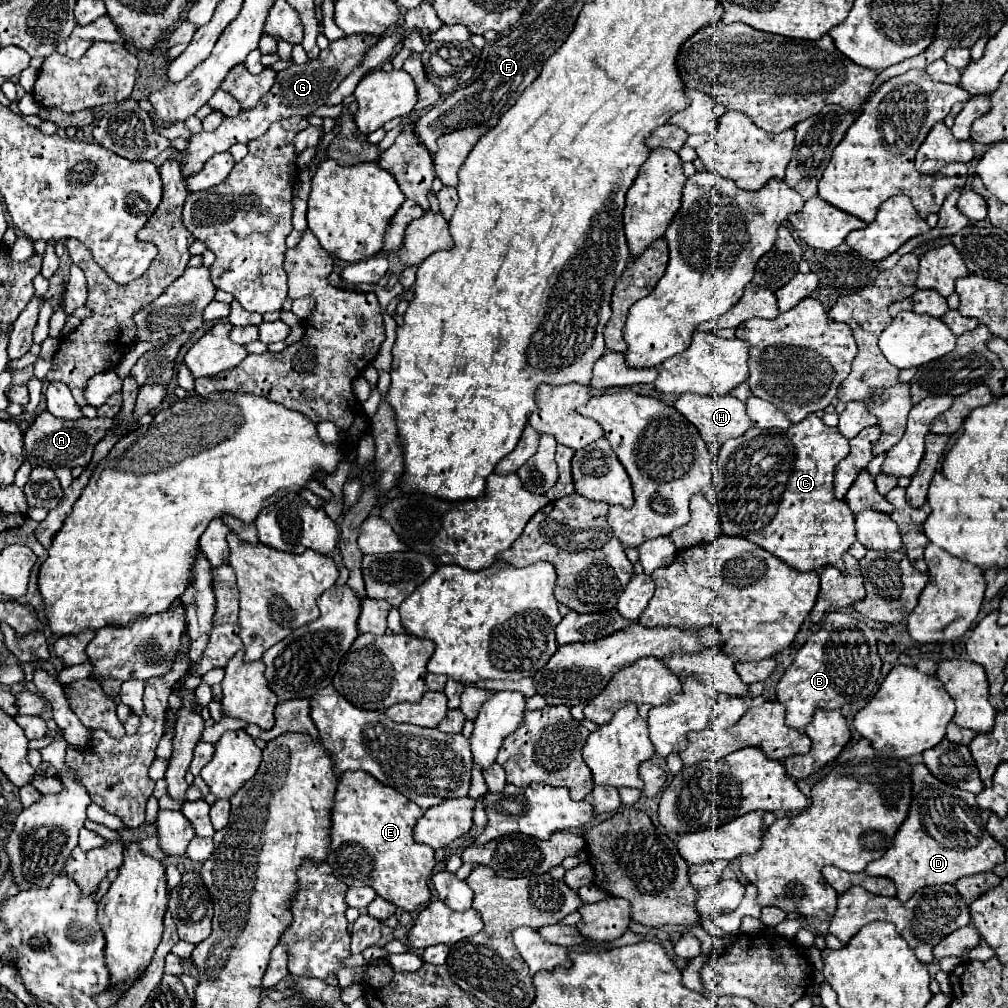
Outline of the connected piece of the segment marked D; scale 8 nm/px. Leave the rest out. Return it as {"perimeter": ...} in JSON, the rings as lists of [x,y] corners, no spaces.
{"perimeter":[[[915,764],[911,768],[911,806],[909,806],[907,820],[897,830],[891,850],[887,850],[879,860],[869,862],[865,872],[871,876],[891,878],[897,886],[897,898],[907,902],[909,896],[913,896],[913,892],[917,888],[933,886],[933,884],[955,884],[955,880],[961,876],[993,870],[993,866],[997,862],[1003,862],[1005,846],[989,834],[989,830],[987,830],[989,814],[991,814],[989,810],[981,810],[977,806],[975,794],[955,788],[951,784],[945,784],[945,782],[937,780],[927,770],[925,764]]]}

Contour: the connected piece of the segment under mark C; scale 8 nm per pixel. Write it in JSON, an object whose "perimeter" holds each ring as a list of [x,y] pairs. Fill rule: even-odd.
{"perimeter":[[[817,414],[807,416],[799,424],[791,424],[789,430],[781,434],[757,434],[755,428],[749,428],[743,436],[731,438],[721,446],[717,454],[719,482],[705,496],[715,512],[719,512],[723,534],[751,540],[795,570],[807,572],[833,564],[843,572],[841,554],[857,540],[855,516],[847,508],[845,500],[837,500],[833,496],[833,472],[847,452],[849,440],[841,436],[837,428],[823,424]]]}

